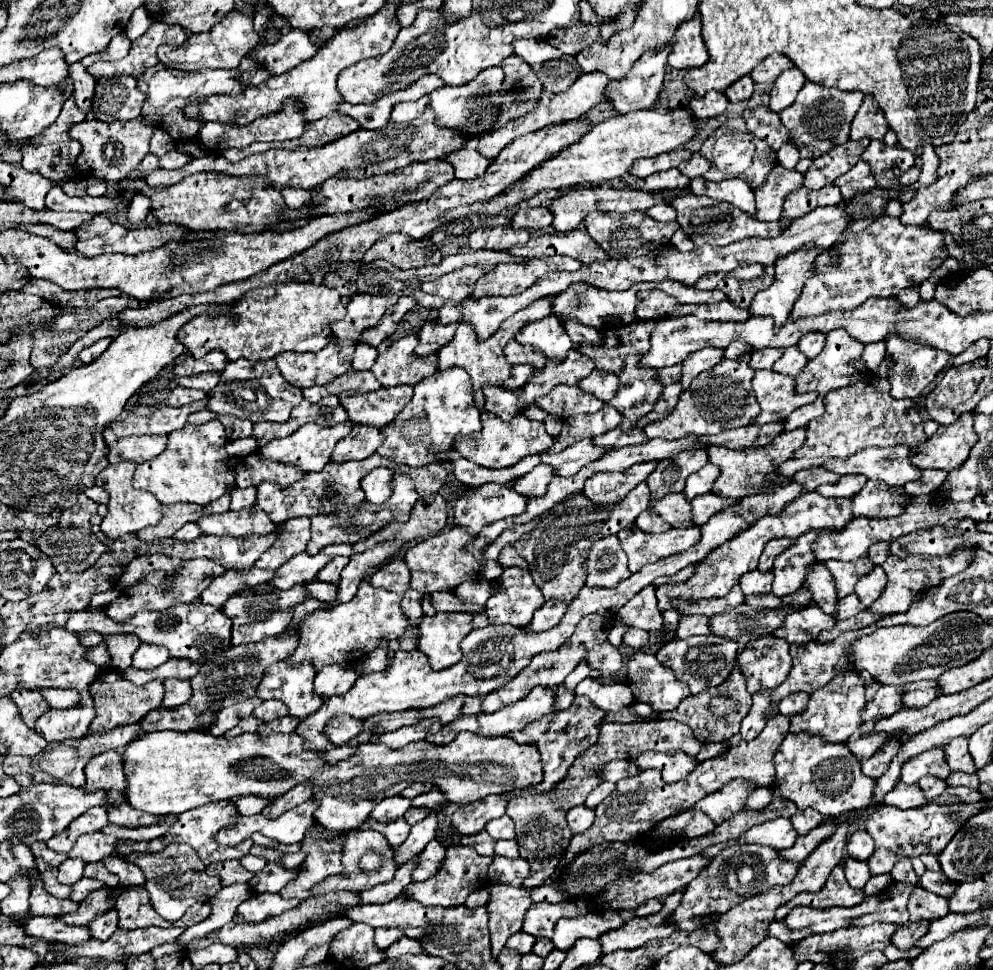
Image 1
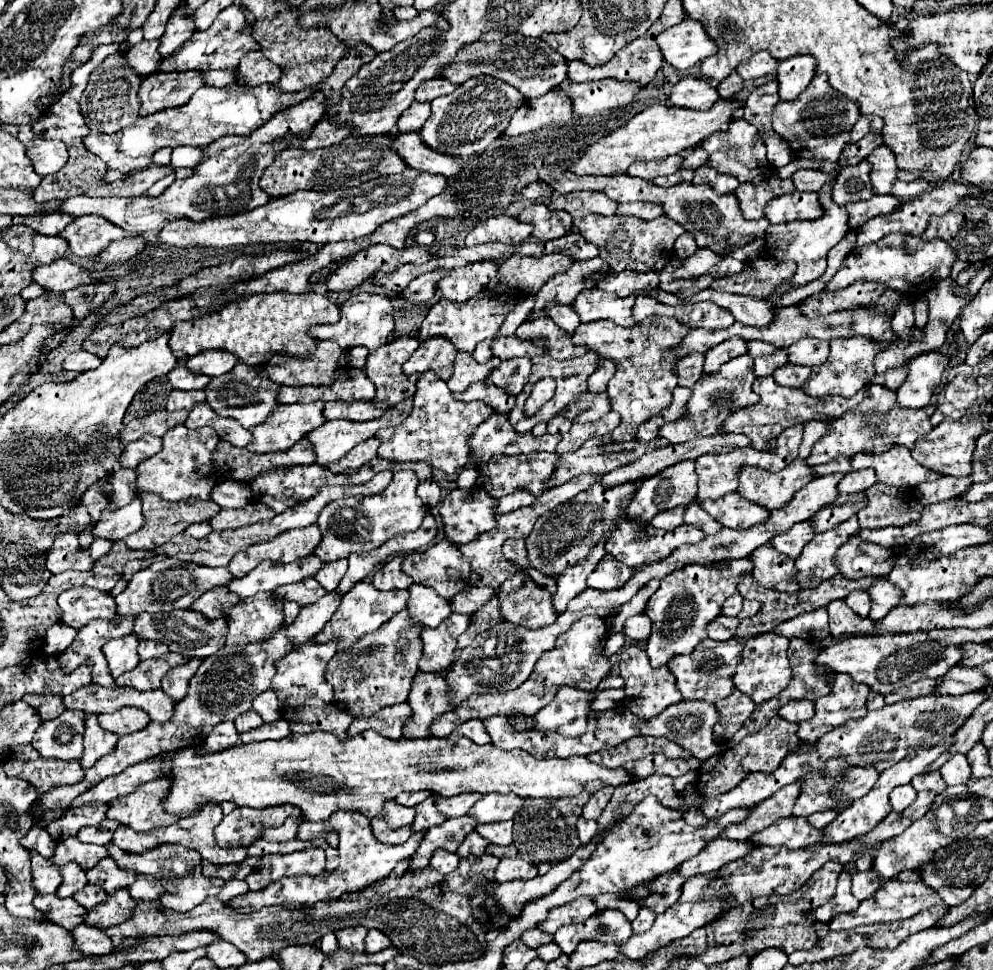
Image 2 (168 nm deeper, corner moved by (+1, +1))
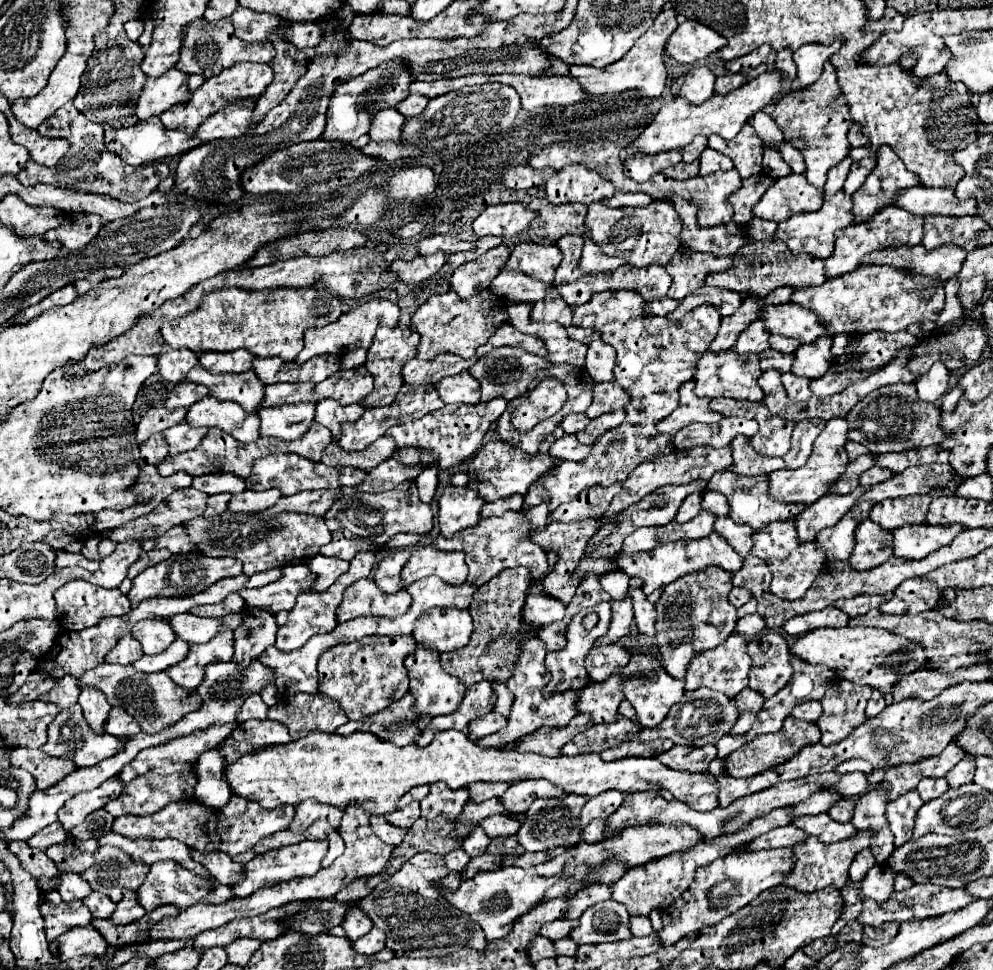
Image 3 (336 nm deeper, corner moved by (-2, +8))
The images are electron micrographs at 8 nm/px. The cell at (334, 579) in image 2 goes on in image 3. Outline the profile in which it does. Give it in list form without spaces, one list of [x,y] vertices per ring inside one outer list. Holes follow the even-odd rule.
[[[317,554],[311,562],[309,562],[309,570],[313,574],[317,574],[317,582],[315,582],[315,590],[323,592],[327,590],[341,574],[345,574],[349,570],[349,562],[347,560],[337,560],[337,558],[327,558]]]

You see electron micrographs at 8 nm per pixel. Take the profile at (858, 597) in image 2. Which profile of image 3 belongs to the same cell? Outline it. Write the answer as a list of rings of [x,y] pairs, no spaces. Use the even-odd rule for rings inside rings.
[[[893,592],[883,594],[883,596],[881,596],[881,594],[855,596],[855,598],[851,598],[851,600],[837,600],[835,606],[837,606],[839,610],[843,610],[845,614],[849,614],[849,616],[861,616],[861,614],[869,612],[871,608],[879,608],[879,604],[891,600],[891,596],[893,596]]]

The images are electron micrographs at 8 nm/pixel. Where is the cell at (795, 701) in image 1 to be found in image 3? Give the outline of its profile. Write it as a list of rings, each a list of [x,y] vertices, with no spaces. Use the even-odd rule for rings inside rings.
[[[811,700],[811,702],[803,702],[803,704],[797,704],[791,712],[791,716],[799,718],[799,720],[807,720],[807,722],[815,722],[819,716],[821,716],[823,708],[821,708],[821,702],[819,700]]]

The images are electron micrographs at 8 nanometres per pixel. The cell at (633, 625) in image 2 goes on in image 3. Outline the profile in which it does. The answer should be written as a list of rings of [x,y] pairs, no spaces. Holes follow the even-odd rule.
[[[631,590],[631,598],[639,632],[645,636],[655,636],[655,606],[645,598],[641,590]]]

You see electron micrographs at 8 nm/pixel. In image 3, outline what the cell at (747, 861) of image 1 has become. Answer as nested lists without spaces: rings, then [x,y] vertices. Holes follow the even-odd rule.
[[[859,830],[855,836],[835,842],[835,844],[823,844],[821,840],[815,840],[815,836],[809,836],[807,840],[791,846],[791,852],[795,856],[795,866],[791,868],[791,872],[787,872],[787,876],[783,878],[783,884],[789,888],[795,888],[799,892],[815,892],[825,886],[841,888],[849,880],[847,868],[851,866],[857,852],[869,848],[871,838],[873,838],[873,834],[869,830]]]

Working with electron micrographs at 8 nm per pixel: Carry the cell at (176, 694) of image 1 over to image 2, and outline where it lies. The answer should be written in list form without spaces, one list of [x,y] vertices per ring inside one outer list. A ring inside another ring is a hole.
[[[190,659],[188,663],[168,671],[168,675],[164,675],[164,679],[162,679],[162,691],[168,693],[174,701],[182,701],[188,691],[188,683],[194,677],[200,663],[202,663],[202,659]]]

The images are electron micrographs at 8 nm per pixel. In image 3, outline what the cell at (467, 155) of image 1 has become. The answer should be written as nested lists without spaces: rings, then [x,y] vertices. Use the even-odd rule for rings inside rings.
[[[387,108],[387,110],[375,114],[369,136],[375,142],[385,142],[385,140],[401,142],[403,124],[405,124],[405,116],[399,114],[399,110],[395,110],[395,108]]]

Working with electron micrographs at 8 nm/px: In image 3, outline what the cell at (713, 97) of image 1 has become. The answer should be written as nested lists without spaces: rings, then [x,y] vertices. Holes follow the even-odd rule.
[[[697,66],[689,70],[685,76],[679,76],[673,82],[671,92],[673,96],[687,98],[691,104],[703,104],[707,98],[715,94],[713,84],[715,84],[713,72],[707,66]]]

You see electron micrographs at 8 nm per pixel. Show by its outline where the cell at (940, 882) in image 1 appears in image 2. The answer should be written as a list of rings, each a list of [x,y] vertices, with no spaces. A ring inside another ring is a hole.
[[[942,887],[938,889],[938,895],[944,899],[944,903],[948,907],[956,907],[960,903],[964,903],[970,895],[972,895],[974,887],[964,887],[964,889],[956,889],[956,887]]]

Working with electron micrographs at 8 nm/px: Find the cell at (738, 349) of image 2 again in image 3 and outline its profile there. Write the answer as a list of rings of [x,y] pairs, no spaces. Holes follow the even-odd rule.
[[[755,320],[739,334],[731,350],[735,354],[761,354],[767,348],[769,348],[769,332],[763,328],[763,324],[759,324],[759,320]]]

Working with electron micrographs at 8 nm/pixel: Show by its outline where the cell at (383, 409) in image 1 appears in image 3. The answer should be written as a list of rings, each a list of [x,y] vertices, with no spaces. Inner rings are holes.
[[[321,400],[317,402],[317,412],[315,412],[315,422],[327,426],[333,432],[333,440],[339,438],[339,426],[343,422],[357,420],[363,414],[361,404],[351,404],[351,406],[341,406],[337,400]]]

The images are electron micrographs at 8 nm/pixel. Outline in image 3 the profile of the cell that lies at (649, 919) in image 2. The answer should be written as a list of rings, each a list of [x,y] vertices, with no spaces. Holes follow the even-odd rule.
[[[633,916],[631,918],[631,932],[633,932],[633,936],[649,936],[653,932],[651,920],[647,916]]]

